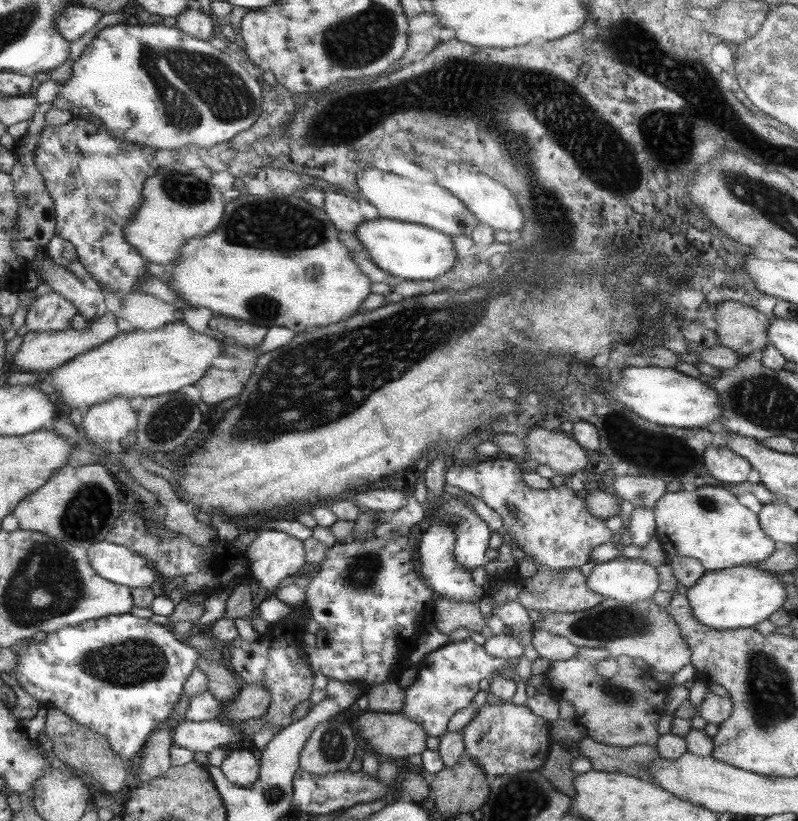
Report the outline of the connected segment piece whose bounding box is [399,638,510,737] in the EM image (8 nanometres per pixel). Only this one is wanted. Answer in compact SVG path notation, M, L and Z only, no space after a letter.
M469 638L458 642L446 642L445 646L425 655L418 663L415 681L403 690L405 696L399 712L421 724L425 729L425 735L439 737L443 734L449 718L457 710L463 710L471 704L473 696L477 694L479 681L490 679L508 666L509 660L489 655L483 646L477 645Z

